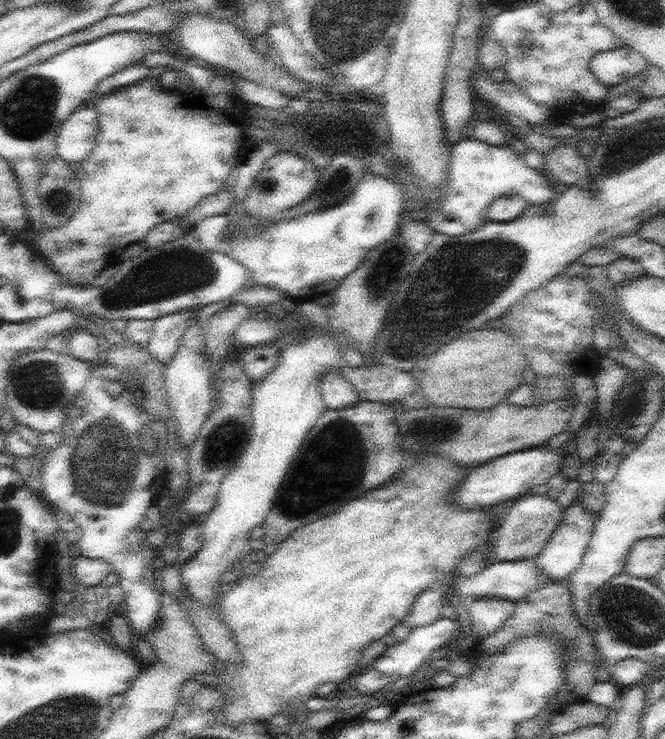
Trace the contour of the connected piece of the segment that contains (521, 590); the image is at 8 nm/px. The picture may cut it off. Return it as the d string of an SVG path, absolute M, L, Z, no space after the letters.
M528 558L514 562L494 562L494 564L488 564L476 577L462 578L462 576L457 576L453 585L458 596L461 595L465 602L475 601L478 598L484 598L484 596L494 596L494 598L504 598L504 600L510 600L510 602L518 602L534 590L550 583L550 580L546 580L542 570L538 568L536 560L537 558Z

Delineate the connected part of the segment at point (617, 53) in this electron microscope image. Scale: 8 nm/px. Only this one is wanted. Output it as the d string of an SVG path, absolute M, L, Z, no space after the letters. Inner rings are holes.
M624 46L594 54L589 62L589 70L600 84L611 88L635 78L648 70L649 65L641 52Z

